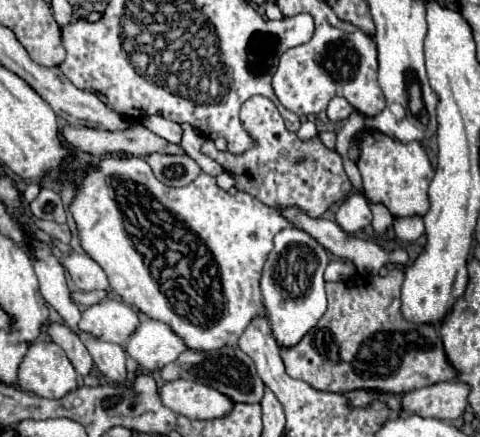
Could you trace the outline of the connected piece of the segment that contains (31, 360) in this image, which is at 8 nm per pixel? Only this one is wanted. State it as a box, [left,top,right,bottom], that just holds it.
[18,341,84,399]

